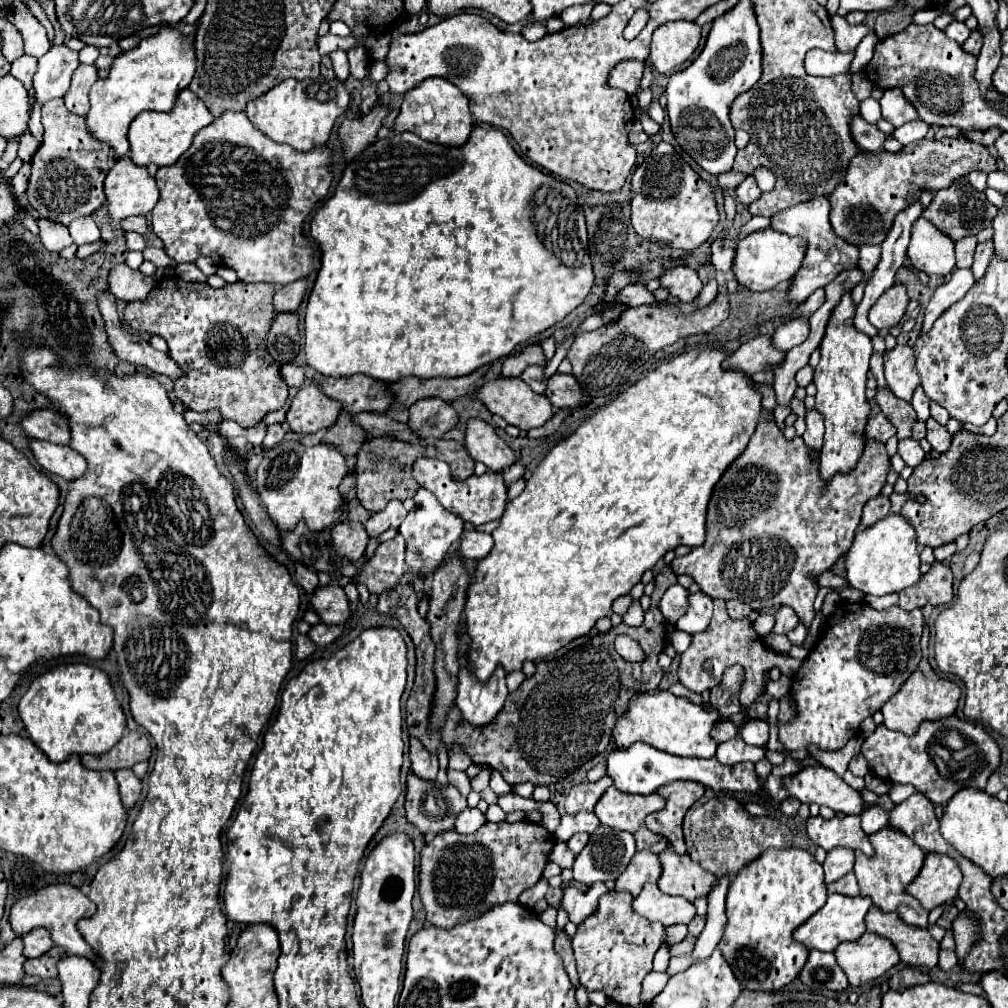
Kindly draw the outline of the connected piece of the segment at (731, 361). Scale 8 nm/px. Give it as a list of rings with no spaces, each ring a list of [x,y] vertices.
[[[759,335],[747,343],[743,343],[725,363],[723,367],[735,369],[735,371],[745,371],[749,375],[757,371],[771,371],[777,365],[783,363],[785,351],[779,351],[773,343],[771,337]]]

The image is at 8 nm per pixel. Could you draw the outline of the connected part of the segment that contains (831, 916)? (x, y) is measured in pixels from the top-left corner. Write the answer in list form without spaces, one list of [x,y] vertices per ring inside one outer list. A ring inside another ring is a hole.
[[[829,895],[827,903],[811,917],[807,919],[799,929],[795,929],[793,937],[795,941],[803,943],[807,949],[819,949],[819,951],[835,951],[839,943],[845,941],[857,941],[867,929],[865,929],[865,915],[871,907],[869,897],[847,897],[847,895]]]

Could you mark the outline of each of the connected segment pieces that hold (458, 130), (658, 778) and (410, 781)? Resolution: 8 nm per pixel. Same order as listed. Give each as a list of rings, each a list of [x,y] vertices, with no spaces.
[[[443,77],[425,79],[417,87],[409,89],[405,93],[401,111],[393,125],[393,131],[397,135],[401,135],[403,131],[411,131],[419,135],[423,141],[447,147],[463,147],[471,135],[471,129],[473,129],[473,115],[469,109],[469,99],[459,87],[455,87],[451,81]]]
[[[635,743],[629,749],[617,749],[607,757],[607,775],[611,775],[615,787],[619,791],[625,793],[633,793],[633,795],[651,795],[657,791],[657,787],[677,781],[677,779],[687,779],[687,781],[697,781],[703,787],[709,787],[713,791],[727,791],[727,793],[739,793],[739,791],[747,791],[747,793],[755,793],[759,797],[763,797],[773,809],[779,809],[781,801],[785,801],[789,797],[789,793],[785,791],[783,779],[795,775],[795,771],[799,773],[803,769],[803,763],[799,759],[787,757],[781,765],[773,767],[773,771],[765,777],[759,779],[755,773],[753,763],[745,761],[745,763],[737,763],[737,765],[721,765],[715,757],[711,759],[687,759],[687,757],[675,757],[669,753],[663,753],[655,747],[649,747],[645,743]]]
[[[413,773],[407,775],[407,797],[405,797],[405,813],[407,821],[413,823],[417,829],[421,829],[427,837],[427,841],[437,835],[439,831],[449,831],[455,825],[457,815],[467,807],[467,799],[453,787],[453,785],[441,785],[437,781],[421,779]]]

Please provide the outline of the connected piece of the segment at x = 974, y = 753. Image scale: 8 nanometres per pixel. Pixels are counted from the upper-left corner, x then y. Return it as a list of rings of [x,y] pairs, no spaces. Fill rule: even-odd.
[[[955,715],[923,723],[915,737],[907,737],[901,731],[891,731],[885,725],[879,725],[877,731],[865,739],[861,753],[877,777],[887,783],[909,783],[937,805],[947,803],[959,789],[965,787],[983,791],[987,779],[1001,765],[1001,749],[985,727],[981,723],[961,721]],[[953,731],[967,743],[959,751],[951,751],[947,745],[947,737]]]

